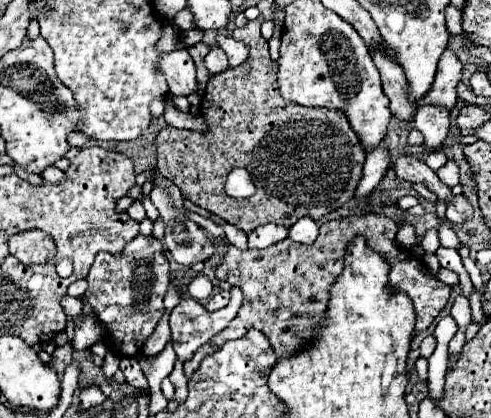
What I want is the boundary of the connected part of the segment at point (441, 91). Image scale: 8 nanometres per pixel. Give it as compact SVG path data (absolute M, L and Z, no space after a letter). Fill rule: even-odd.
M444 50L444 54L440 56L438 62L438 70L436 70L436 78L432 82L432 88L428 90L428 94L420 100L420 104L428 104L428 106L442 106L446 110L452 110L458 102L456 98L456 84L462 78L462 64L456 58L454 52Z

